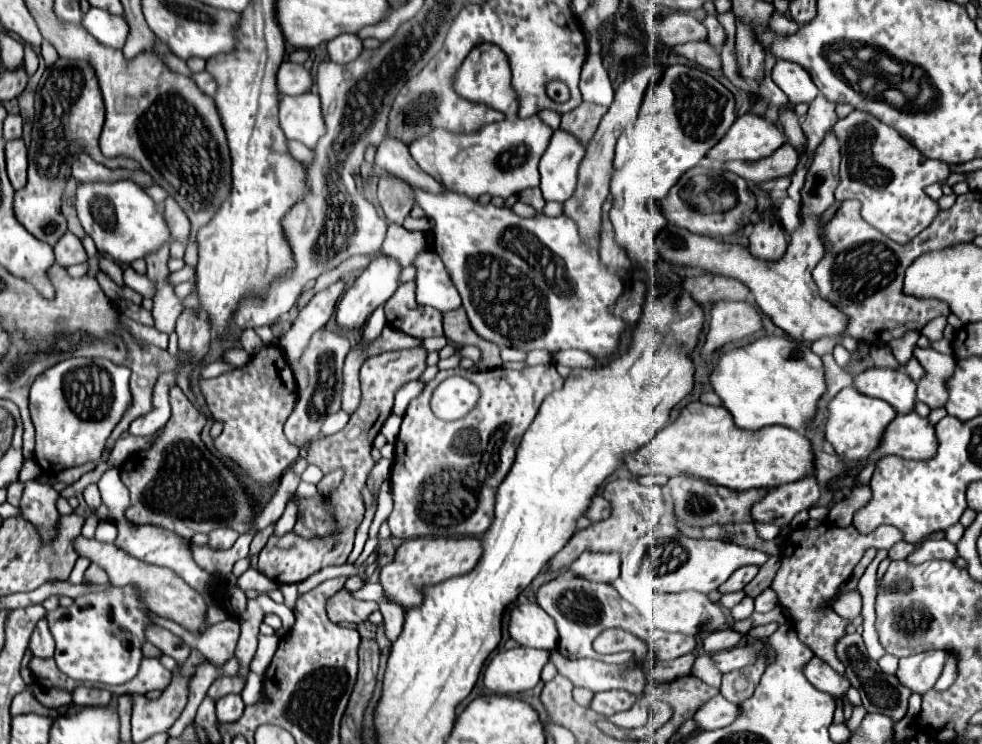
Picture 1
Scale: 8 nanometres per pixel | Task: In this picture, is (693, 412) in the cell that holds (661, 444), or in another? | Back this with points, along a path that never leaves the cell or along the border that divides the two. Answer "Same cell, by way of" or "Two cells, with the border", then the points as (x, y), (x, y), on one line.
Same cell, by way of (683, 429)

